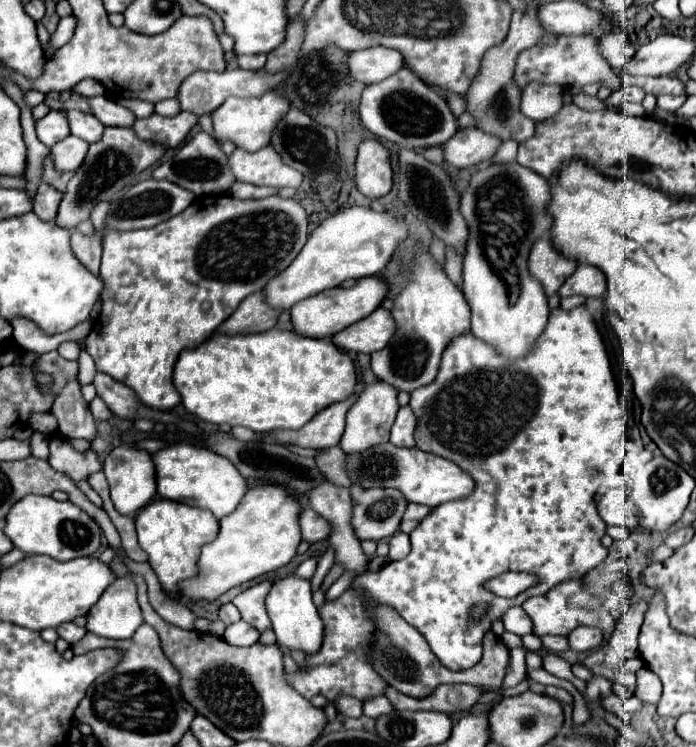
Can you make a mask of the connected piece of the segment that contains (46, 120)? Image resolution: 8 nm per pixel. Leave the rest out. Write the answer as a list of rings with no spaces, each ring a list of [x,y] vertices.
[[[50,110],[44,118],[36,120],[36,134],[38,140],[46,146],[54,146],[58,140],[64,140],[66,134],[70,134],[68,128],[68,120],[64,116],[64,112],[60,110]]]

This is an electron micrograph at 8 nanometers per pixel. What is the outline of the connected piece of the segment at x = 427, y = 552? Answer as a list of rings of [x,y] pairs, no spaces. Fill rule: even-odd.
[[[586,306],[570,312],[562,308],[552,310],[534,352],[520,360],[498,356],[492,346],[476,340],[472,334],[454,338],[442,356],[436,380],[410,394],[410,408],[418,420],[414,432],[416,446],[458,464],[474,478],[476,488],[468,498],[436,506],[410,534],[412,552],[404,560],[390,562],[378,572],[368,570],[360,574],[342,596],[326,600],[318,608],[324,622],[324,644],[320,652],[306,656],[304,666],[296,672],[284,672],[286,682],[308,700],[320,694],[330,702],[338,696],[352,696],[366,702],[386,694],[388,684],[368,658],[376,622],[364,598],[394,608],[408,624],[424,632],[432,652],[446,668],[466,670],[482,658],[484,634],[510,606],[520,606],[530,596],[546,594],[554,584],[564,580],[582,578],[608,554],[600,544],[600,538],[606,534],[606,524],[596,512],[594,494],[602,484],[602,464],[622,446],[626,410],[618,400],[604,342]],[[504,572],[532,572],[540,580],[516,598],[500,598],[486,590],[484,584]],[[478,602],[486,602],[490,610],[480,622],[466,622],[470,608]]]

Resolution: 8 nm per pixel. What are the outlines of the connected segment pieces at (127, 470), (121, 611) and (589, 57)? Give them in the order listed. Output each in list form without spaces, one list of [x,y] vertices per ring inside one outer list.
[[[130,446],[114,448],[104,460],[104,474],[110,484],[110,494],[116,510],[124,516],[134,516],[156,496],[156,480],[154,480],[154,464],[150,454],[144,450],[136,450]]]
[[[128,576],[116,578],[104,590],[104,594],[100,596],[100,600],[90,608],[90,612],[88,612],[86,618],[88,618],[88,624],[86,624],[88,632],[94,632],[94,634],[104,636],[104,638],[114,638],[114,640],[126,640],[126,638],[130,638],[136,632],[136,628],[144,624],[144,618],[142,618],[138,600],[136,600],[136,584],[134,584],[134,580],[130,580]]]
[[[558,36],[554,44],[536,44],[528,50],[524,50],[518,56],[516,74],[514,80],[520,88],[526,86],[526,82],[536,80],[542,84],[560,84],[560,86],[586,86],[590,82],[602,82],[608,88],[620,88],[624,78],[622,72],[614,70],[606,60],[602,60],[598,52],[598,40],[594,36]]]

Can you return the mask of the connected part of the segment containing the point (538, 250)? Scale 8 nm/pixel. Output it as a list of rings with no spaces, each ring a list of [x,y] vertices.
[[[548,238],[536,240],[528,256],[530,274],[542,284],[546,298],[558,292],[558,288],[576,270],[576,266],[578,264],[570,258],[564,258]]]

